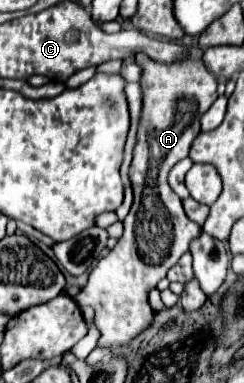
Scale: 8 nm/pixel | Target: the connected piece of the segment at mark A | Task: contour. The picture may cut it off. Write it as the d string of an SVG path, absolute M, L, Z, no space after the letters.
M186 47L178 63L160 63L139 52L135 60L142 67L144 107L138 127L138 143L130 167L134 205L124 219L124 235L116 247L102 257L90 271L86 287L74 297L80 307L92 305L100 339L96 347L110 351L126 347L142 335L154 321L148 293L166 277L168 269L188 251L192 239L200 237L202 227L184 213L180 197L168 185L170 167L188 157L190 145L200 133L200 115L216 101L216 77L202 63L200 47Z

